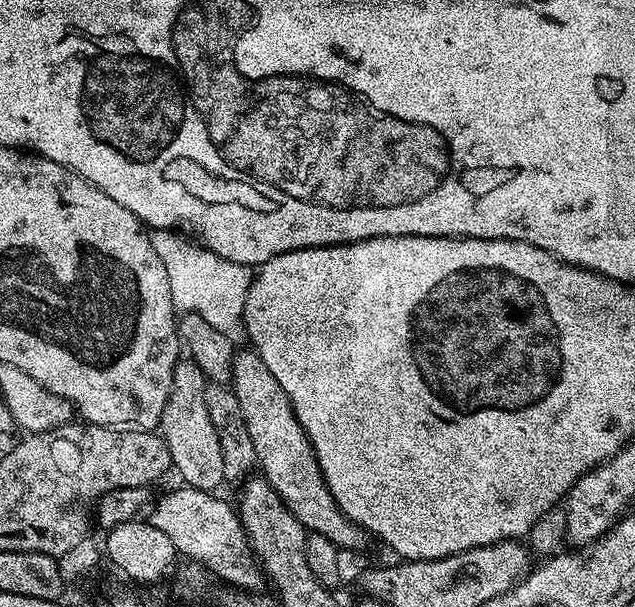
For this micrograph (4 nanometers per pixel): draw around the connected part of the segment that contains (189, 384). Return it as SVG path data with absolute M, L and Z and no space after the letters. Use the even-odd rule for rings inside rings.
M190 359L177 361L158 432L170 451L172 469L180 472L180 477L184 480L181 482L189 489L216 491L219 490L219 485L225 484L225 479L222 443L218 443L214 423L210 423L210 414L206 408L206 387L209 383L198 363Z

